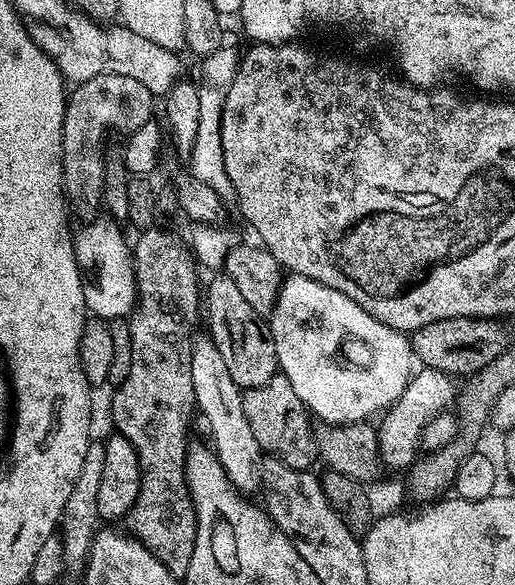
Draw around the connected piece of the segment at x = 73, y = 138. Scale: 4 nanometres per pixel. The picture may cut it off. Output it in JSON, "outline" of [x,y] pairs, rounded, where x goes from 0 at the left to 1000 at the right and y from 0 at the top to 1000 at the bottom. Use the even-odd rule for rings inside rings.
{"outline":[[[190,126],[173,137],[157,137],[138,152],[124,179],[124,268],[120,284],[124,285],[124,325],[128,342],[142,357],[148,356],[163,373],[179,373],[188,368],[188,359],[196,354],[196,335],[200,332],[200,291],[204,262],[186,260],[208,236],[210,226],[241,226],[254,229],[270,222],[278,212],[289,210],[297,203],[295,176],[299,166],[276,140],[260,133],[245,133],[237,126]]]}

